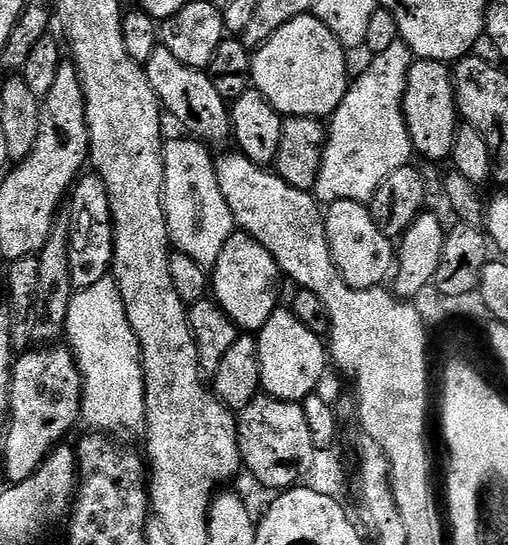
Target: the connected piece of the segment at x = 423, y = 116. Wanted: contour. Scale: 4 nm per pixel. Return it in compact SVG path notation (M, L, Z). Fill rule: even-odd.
M413 59L404 91L404 117L412 151L417 157L444 161L451 157L458 127L458 113L452 73L445 61Z

